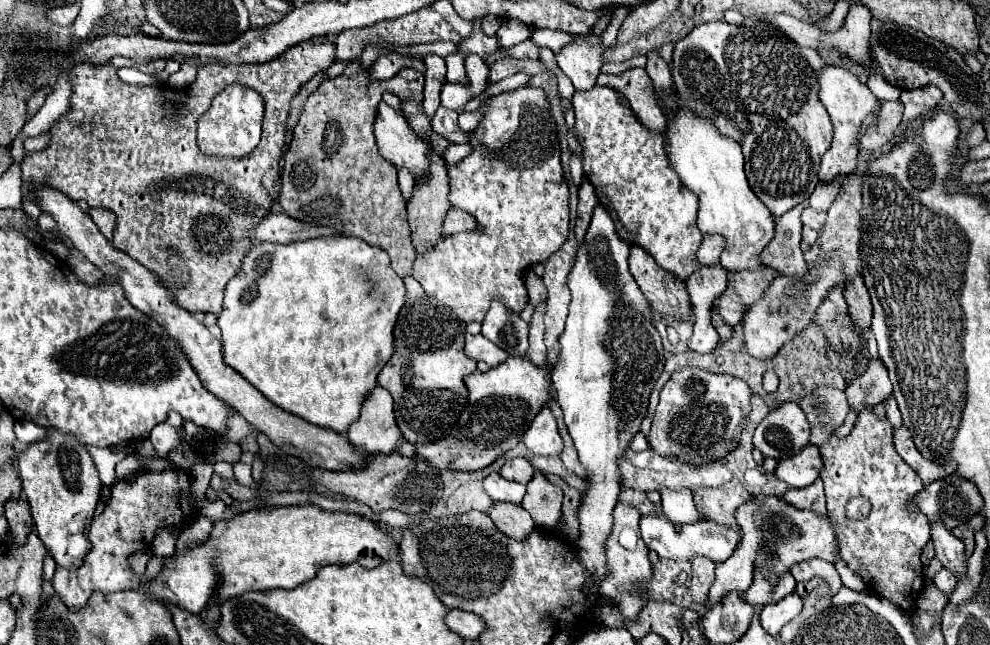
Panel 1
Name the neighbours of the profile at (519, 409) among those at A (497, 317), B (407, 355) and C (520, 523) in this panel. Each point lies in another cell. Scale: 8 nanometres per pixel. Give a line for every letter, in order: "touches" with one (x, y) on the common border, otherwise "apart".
A: touches (517, 355)
B: touches (459, 414)
C: apart

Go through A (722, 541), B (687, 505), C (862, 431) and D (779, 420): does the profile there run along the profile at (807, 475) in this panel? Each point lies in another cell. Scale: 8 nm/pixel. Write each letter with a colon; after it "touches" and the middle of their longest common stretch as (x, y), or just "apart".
A: apart
B: apart
C: touches (822, 460)
D: touches (795, 454)

